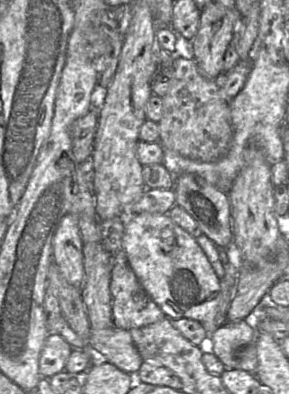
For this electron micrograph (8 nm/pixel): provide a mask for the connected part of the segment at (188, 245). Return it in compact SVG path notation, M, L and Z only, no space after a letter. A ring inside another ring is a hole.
M143 212L129 216L122 245L127 263L150 298L169 319L214 320L220 302L220 279L192 235L172 221L167 213Z

